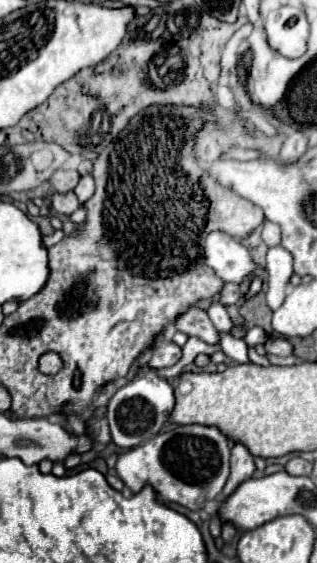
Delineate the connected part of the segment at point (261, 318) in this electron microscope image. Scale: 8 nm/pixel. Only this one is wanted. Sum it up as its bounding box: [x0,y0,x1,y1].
[239,292,271,336]

